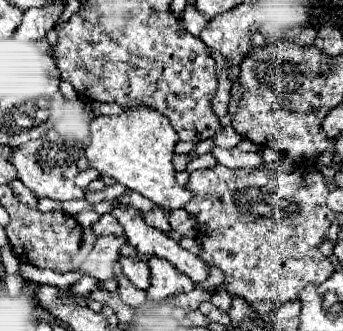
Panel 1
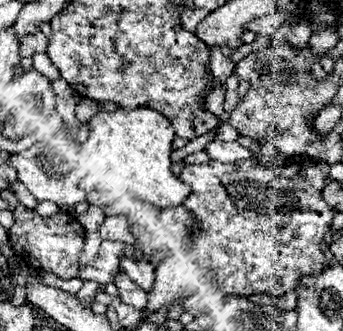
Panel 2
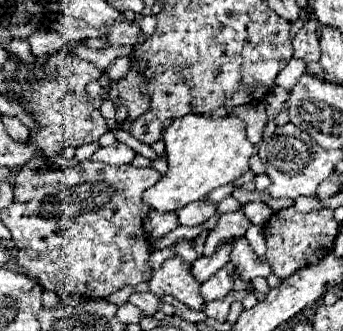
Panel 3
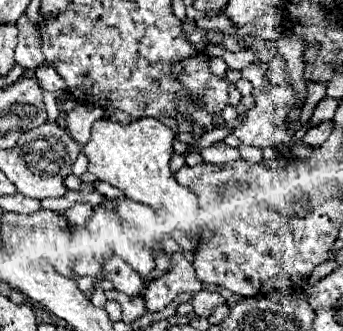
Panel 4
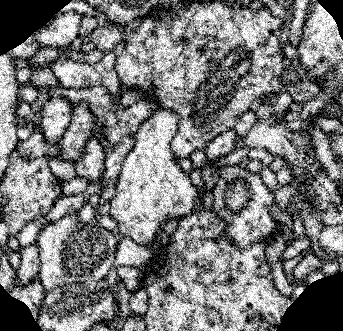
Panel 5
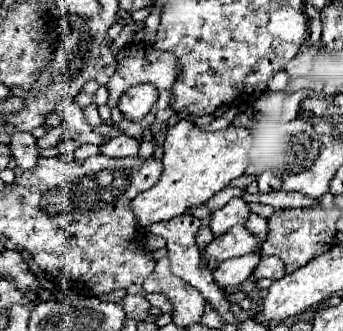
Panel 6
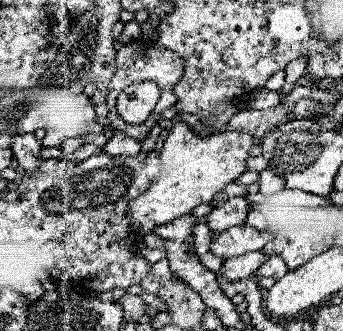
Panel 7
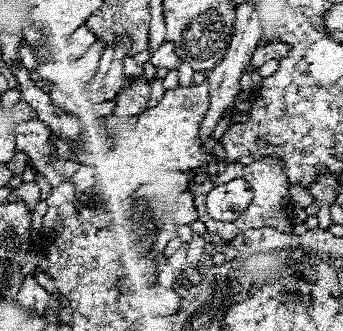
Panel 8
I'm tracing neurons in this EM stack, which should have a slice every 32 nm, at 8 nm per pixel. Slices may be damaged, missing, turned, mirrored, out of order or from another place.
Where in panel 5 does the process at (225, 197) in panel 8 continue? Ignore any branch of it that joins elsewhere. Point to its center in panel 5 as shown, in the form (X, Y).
(236, 195)

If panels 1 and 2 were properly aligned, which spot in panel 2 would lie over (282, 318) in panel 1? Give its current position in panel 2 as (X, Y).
(278, 314)

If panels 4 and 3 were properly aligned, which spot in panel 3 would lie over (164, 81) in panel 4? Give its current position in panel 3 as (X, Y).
(172, 80)

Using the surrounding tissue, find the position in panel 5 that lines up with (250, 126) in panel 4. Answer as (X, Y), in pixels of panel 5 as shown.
(262, 144)

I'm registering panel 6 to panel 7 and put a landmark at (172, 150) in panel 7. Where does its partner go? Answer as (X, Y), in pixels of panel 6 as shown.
(172, 150)

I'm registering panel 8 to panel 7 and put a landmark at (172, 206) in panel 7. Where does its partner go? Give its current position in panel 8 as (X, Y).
(130, 152)

